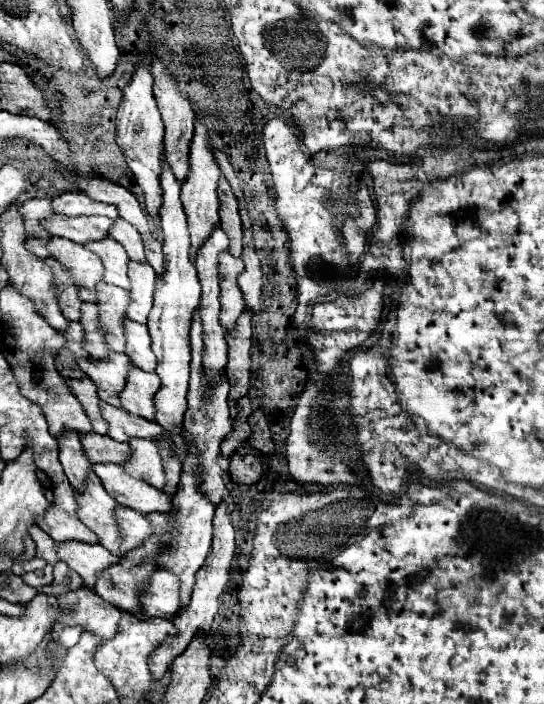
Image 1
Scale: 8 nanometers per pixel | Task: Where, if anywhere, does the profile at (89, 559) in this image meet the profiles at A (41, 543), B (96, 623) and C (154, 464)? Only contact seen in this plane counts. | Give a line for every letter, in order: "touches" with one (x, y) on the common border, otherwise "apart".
A: touches (56, 552)
B: touches (87, 589)
C: apart

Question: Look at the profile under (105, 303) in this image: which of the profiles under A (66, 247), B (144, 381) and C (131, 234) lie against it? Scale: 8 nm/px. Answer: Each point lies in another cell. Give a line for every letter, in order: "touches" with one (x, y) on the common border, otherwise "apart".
A: touches (98, 291)
B: apart
C: apart

